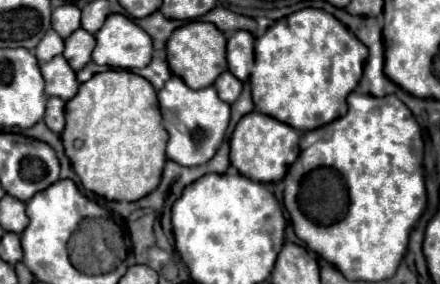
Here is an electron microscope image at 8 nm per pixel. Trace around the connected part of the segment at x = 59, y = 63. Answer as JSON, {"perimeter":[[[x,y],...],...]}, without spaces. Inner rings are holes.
{"perimeter":[[[57,55],[51,61],[41,63],[41,73],[45,79],[45,93],[47,95],[61,97],[61,99],[69,101],[79,89],[79,83],[75,79],[75,71],[69,67],[69,63],[65,61],[63,55]]]}

